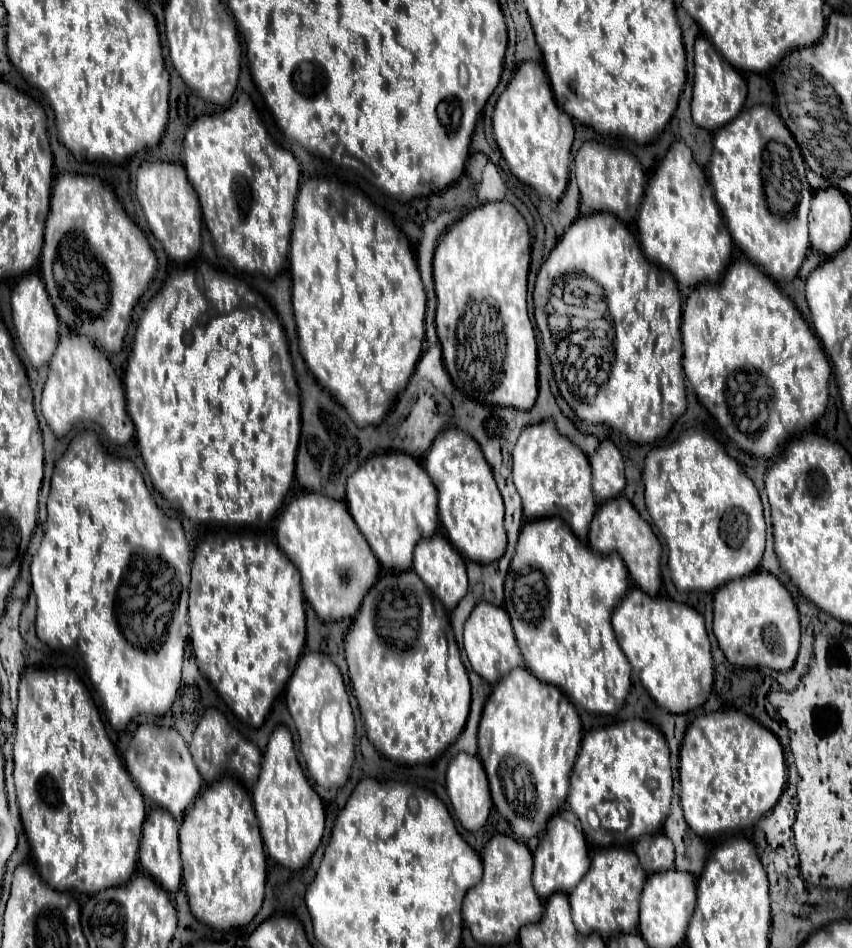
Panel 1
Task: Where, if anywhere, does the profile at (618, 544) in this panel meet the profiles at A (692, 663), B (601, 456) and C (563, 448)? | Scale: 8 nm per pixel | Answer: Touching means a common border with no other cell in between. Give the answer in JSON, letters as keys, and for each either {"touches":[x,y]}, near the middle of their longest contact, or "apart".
{"A":{"touches":[645,592]},"B":{"touches":[611,498]},"C":{"touches":[590,522]}}

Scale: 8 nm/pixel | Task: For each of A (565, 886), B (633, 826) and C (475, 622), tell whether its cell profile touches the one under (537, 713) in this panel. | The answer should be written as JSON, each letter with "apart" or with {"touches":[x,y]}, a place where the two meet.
{"A":{"touches":[551,819]},"B":{"touches":[572,768]},"C":{"touches":[506,673]}}

